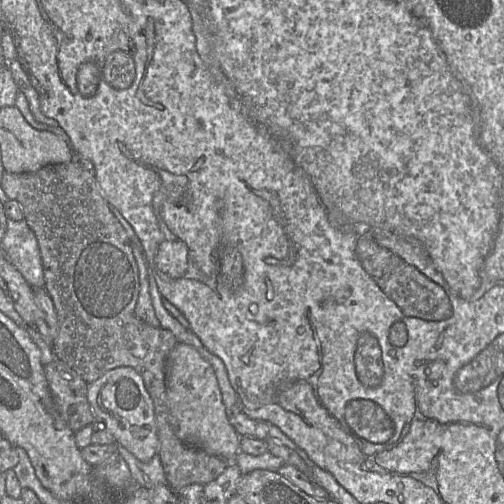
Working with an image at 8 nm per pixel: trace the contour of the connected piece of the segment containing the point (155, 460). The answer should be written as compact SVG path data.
M118 446L118 454L126 461L137 486L146 487L150 490L156 485L167 484L159 454L156 454L148 462L141 462L122 446Z

